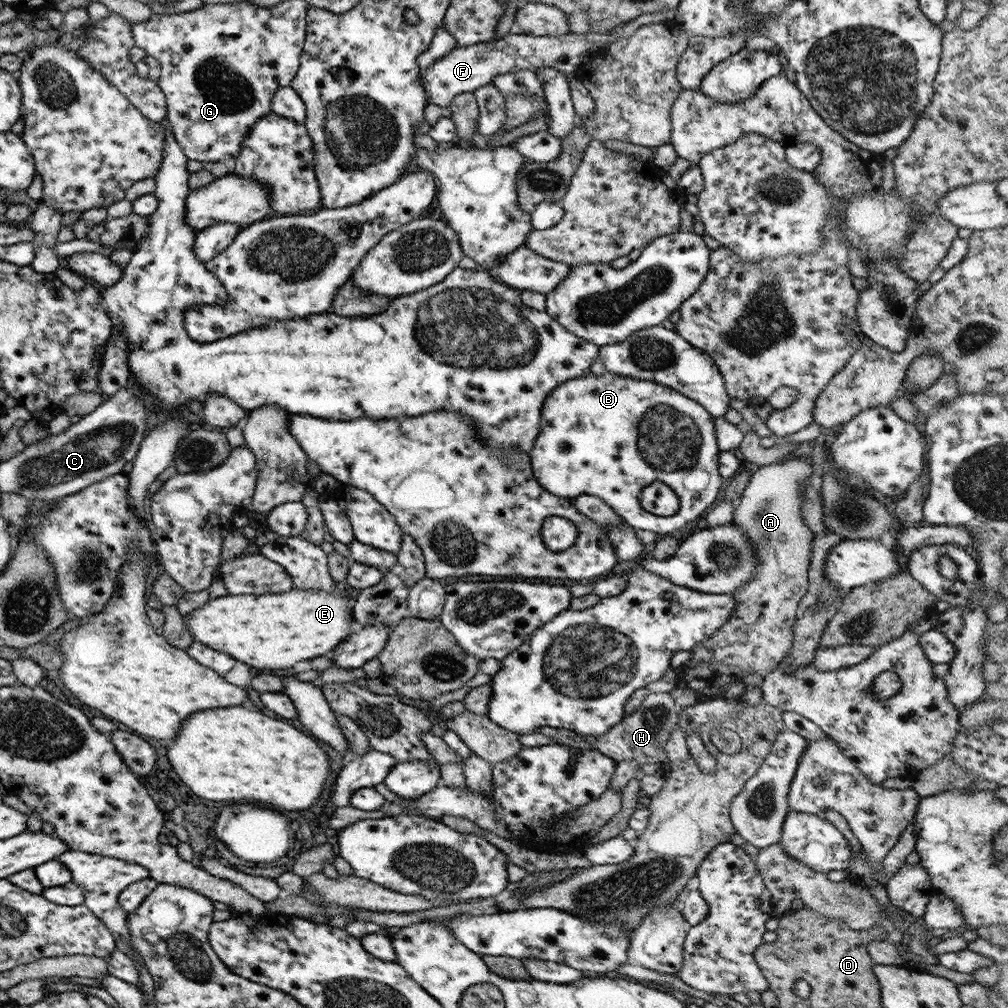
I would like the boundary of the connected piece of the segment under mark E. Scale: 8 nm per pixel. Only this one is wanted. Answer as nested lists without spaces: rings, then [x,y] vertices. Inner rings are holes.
[[[294,588],[288,592],[279,593],[279,595],[226,594],[221,598],[209,598],[203,606],[189,612],[185,616],[184,622],[193,641],[266,672],[291,668],[296,662],[309,661],[316,657],[328,655],[335,650],[347,638],[348,629],[355,622],[351,608],[348,608],[349,598],[347,592],[313,592]]]

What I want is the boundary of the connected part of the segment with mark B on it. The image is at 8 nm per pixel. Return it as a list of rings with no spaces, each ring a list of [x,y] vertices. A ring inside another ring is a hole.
[[[591,372],[583,377],[569,380],[556,386],[543,401],[540,421],[539,432],[534,438],[532,449],[528,452],[530,461],[531,472],[535,480],[547,491],[555,496],[561,498],[569,498],[573,500],[579,495],[591,495],[600,498],[609,508],[612,508],[625,522],[632,526],[634,529],[640,528],[655,532],[659,536],[664,536],[667,532],[681,528],[687,522],[695,520],[699,517],[705,509],[717,498],[720,488],[725,486],[721,475],[718,473],[718,454],[720,453],[719,447],[716,443],[714,435],[714,417],[712,417],[700,404],[694,400],[687,398],[675,390],[663,387],[659,384],[653,383],[651,380],[639,380],[637,378],[629,378],[627,376],[617,376],[610,372],[603,373],[603,375],[593,375]],[[659,481],[666,484],[678,498],[678,509],[675,514],[671,516],[655,516],[649,512],[645,512],[639,506],[640,490],[652,482]]]

